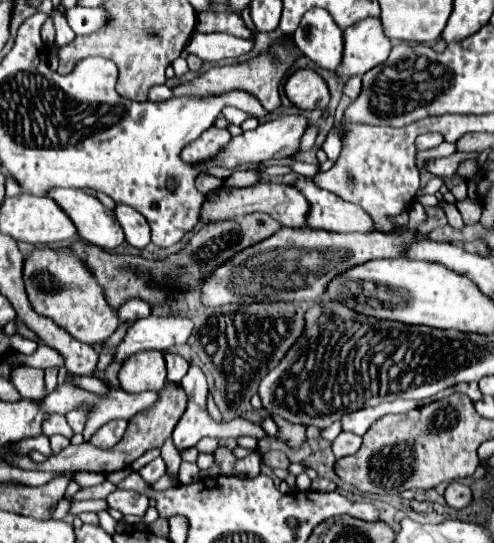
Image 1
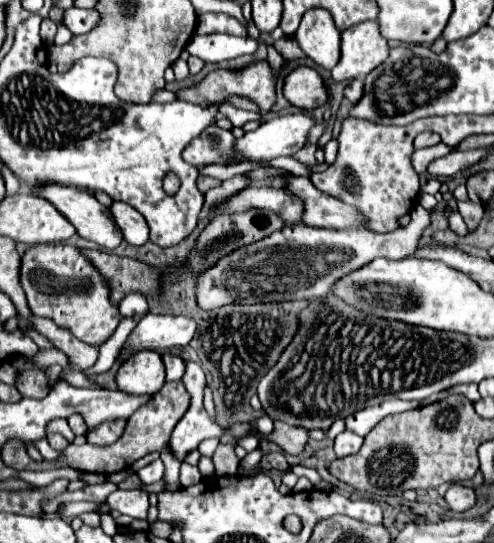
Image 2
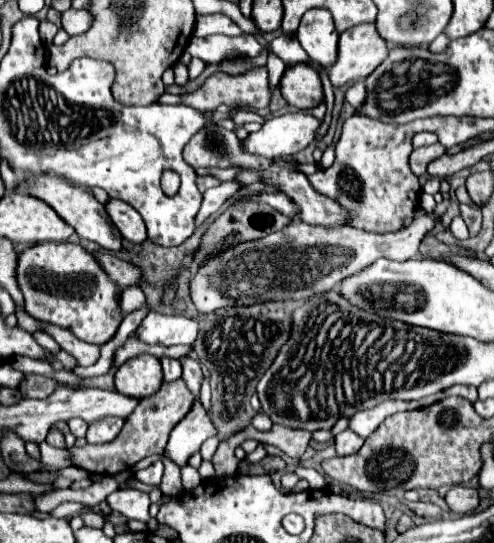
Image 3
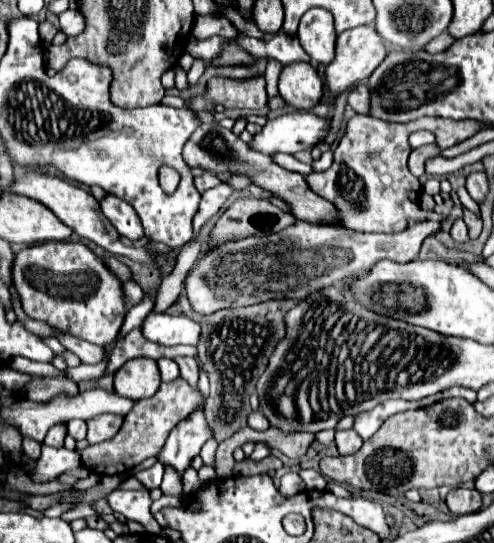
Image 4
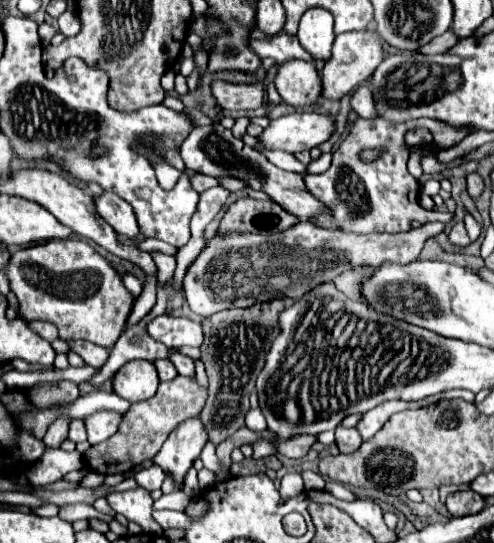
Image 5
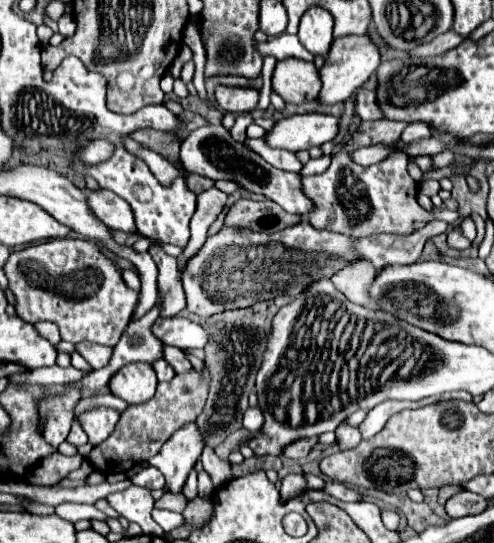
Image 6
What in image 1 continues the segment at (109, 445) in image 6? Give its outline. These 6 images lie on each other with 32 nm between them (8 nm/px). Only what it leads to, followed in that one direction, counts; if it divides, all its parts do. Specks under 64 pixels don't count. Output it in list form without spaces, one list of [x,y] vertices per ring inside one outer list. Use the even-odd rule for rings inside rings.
[[[172,384],[172,388],[168,388],[168,392],[164,392],[164,400],[160,400],[160,404],[156,404],[156,408],[148,408],[148,412],[140,412],[140,416],[134,416],[128,422],[128,430],[124,434],[124,440],[120,440],[120,444],[116,444],[116,448],[112,450],[102,450],[96,448],[92,444],[80,444],[74,446],[70,444],[68,448],[64,448],[64,452],[48,458],[42,464],[36,464],[30,460],[30,456],[22,456],[20,460],[12,460],[14,466],[24,468],[24,470],[46,470],[46,472],[114,472],[120,468],[126,468],[128,464],[132,464],[132,460],[140,458],[146,450],[154,448],[154,446],[162,446],[162,442],[172,434],[174,426],[178,424],[180,416],[184,414],[186,408],[186,396],[184,390],[180,388],[180,384]]]

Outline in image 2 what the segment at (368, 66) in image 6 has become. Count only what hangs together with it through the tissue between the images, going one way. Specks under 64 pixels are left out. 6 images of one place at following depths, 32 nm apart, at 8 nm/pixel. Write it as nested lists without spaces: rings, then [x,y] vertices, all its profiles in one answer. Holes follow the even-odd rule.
[[[378,20],[360,22],[342,32],[342,56],[336,68],[332,68],[332,78],[336,82],[364,78],[388,58],[388,52],[390,46],[380,32]]]

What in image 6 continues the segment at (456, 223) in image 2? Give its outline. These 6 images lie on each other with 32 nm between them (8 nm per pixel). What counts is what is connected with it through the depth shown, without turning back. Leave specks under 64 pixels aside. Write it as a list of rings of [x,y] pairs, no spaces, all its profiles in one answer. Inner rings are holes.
[[[456,224],[454,228],[452,228],[452,232],[448,234],[448,244],[452,246],[452,248],[458,248],[458,250],[464,250],[464,248],[468,248],[472,242],[462,234],[462,230],[460,230],[460,224]]]

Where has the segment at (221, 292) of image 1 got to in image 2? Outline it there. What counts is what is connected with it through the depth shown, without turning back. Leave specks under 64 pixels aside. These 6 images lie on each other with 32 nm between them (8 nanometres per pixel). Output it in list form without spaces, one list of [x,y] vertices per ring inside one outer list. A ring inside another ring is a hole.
[[[414,204],[410,212],[410,224],[406,228],[398,228],[388,234],[376,234],[372,230],[346,230],[346,232],[332,232],[322,228],[308,228],[306,224],[296,224],[296,228],[284,226],[280,232],[274,232],[272,236],[258,240],[256,244],[250,244],[248,248],[240,248],[220,260],[212,270],[198,276],[198,306],[202,310],[220,308],[226,304],[256,304],[256,302],[282,302],[282,300],[314,300],[320,296],[326,296],[330,292],[330,286],[348,272],[368,264],[374,258],[390,258],[390,260],[402,260],[414,254],[418,240],[422,236],[422,230],[430,224],[428,210],[424,210],[420,204]]]

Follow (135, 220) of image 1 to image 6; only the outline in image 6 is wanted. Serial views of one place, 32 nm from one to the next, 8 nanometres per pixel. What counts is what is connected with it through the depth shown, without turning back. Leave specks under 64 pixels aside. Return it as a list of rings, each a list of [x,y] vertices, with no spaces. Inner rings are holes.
[[[98,190],[98,192],[88,192],[88,204],[106,226],[112,230],[120,230],[126,234],[136,234],[136,222],[132,216],[132,208],[124,200],[120,200],[114,192],[108,190]]]

